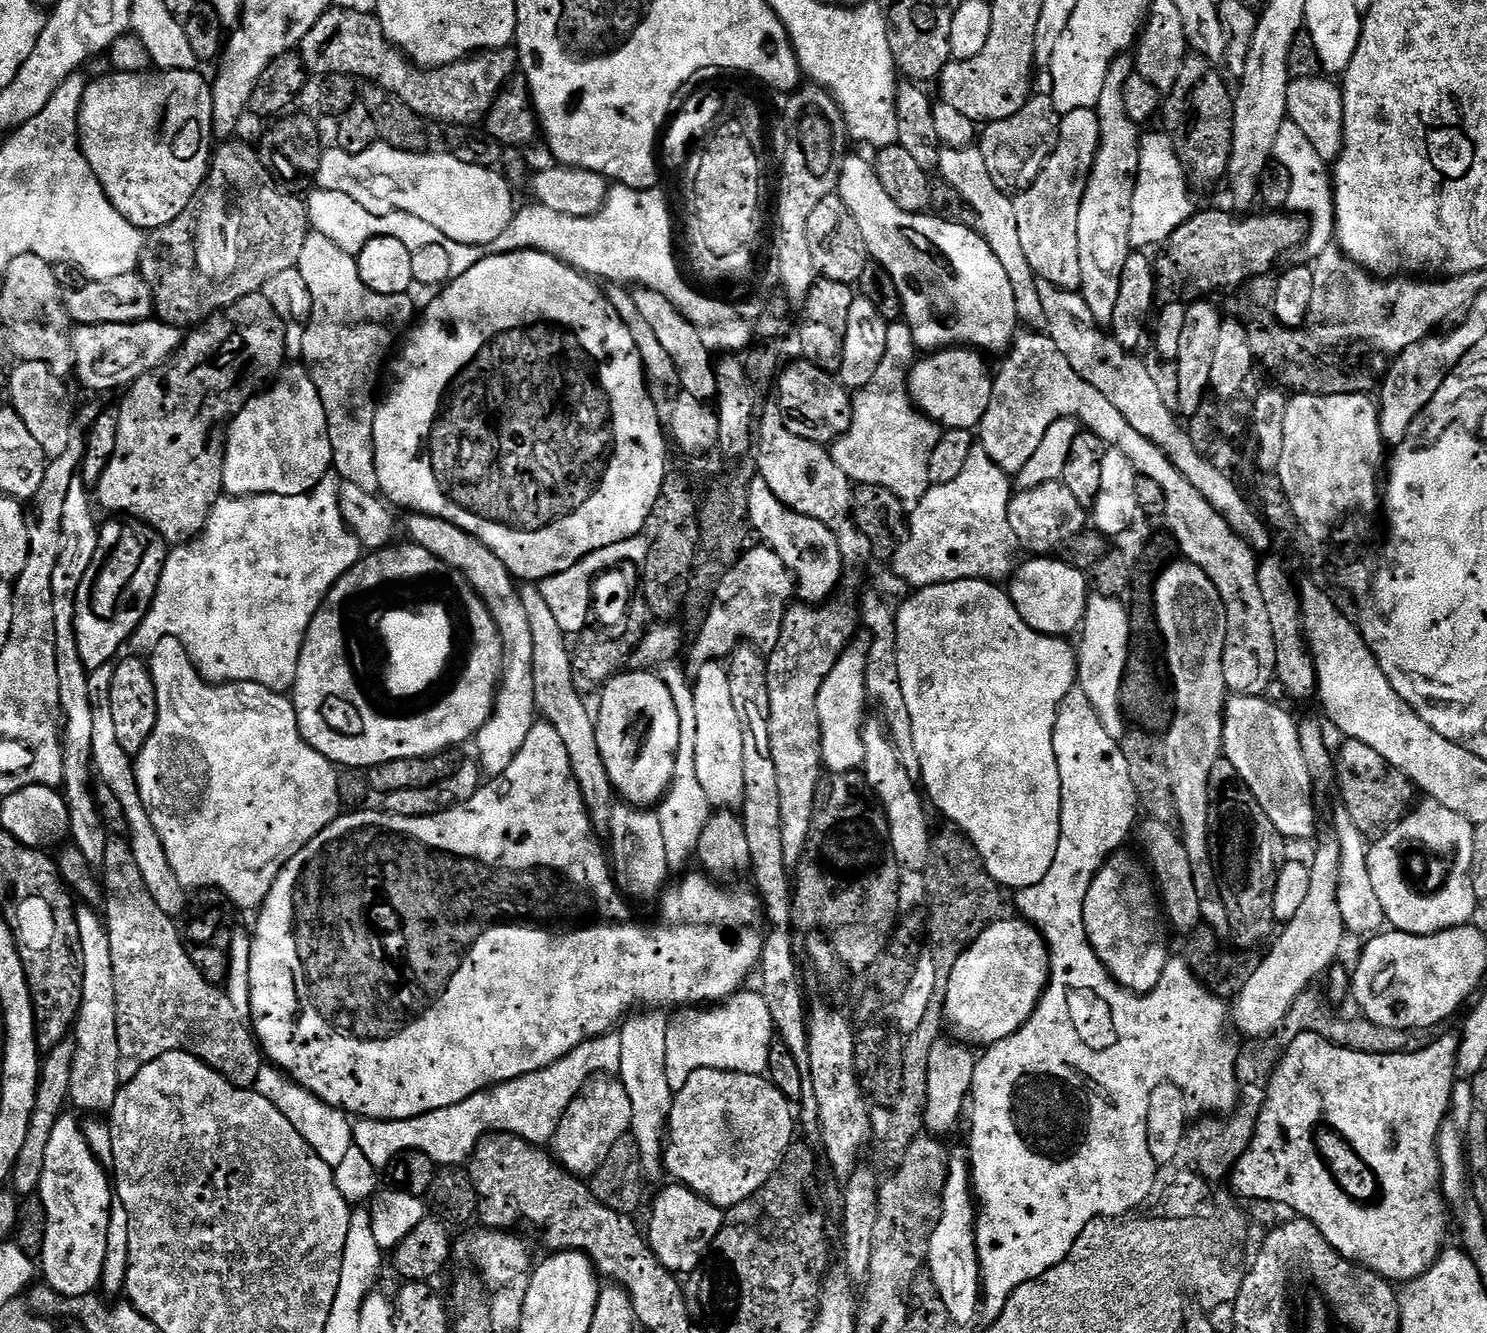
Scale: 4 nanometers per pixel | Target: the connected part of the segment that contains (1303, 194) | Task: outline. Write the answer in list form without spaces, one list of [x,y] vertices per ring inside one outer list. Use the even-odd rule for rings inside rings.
[[[1285,122],[1282,130],[1278,130],[1278,138],[1274,142],[1272,154],[1275,163],[1286,166],[1286,170],[1290,170],[1292,193],[1288,199],[1288,208],[1297,213],[1306,214],[1311,221],[1308,239],[1298,249],[1298,256],[1304,259],[1301,261],[1311,262],[1318,258],[1318,254],[1322,254],[1322,250],[1331,247],[1334,242],[1336,203],[1332,200],[1329,165],[1318,154],[1318,150],[1310,146],[1310,138],[1306,138],[1306,134],[1302,134],[1302,130],[1298,130],[1298,126],[1294,126],[1291,122]]]

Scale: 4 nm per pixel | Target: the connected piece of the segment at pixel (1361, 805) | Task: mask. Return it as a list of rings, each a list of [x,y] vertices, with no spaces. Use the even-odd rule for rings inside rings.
[[[1345,739],[1340,752],[1334,756],[1334,778],[1340,782],[1340,796],[1342,807],[1348,811],[1350,818],[1354,818],[1354,826],[1364,835],[1365,841],[1375,842],[1392,831],[1403,822],[1405,816],[1413,811],[1414,786],[1406,778],[1406,774],[1399,772],[1382,754],[1370,750],[1366,742]]]

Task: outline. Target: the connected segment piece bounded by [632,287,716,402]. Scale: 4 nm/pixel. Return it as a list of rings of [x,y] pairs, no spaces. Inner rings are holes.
[[[637,287],[632,292],[632,298],[634,306],[638,306],[638,312],[642,314],[642,318],[646,318],[646,322],[654,329],[654,334],[658,334],[658,338],[662,341],[662,347],[670,353],[670,359],[674,362],[674,366],[678,366],[681,389],[694,394],[694,398],[699,400],[715,401],[716,366],[714,352],[706,348],[696,327],[679,312],[678,307],[674,306],[670,299],[655,293],[654,290]]]

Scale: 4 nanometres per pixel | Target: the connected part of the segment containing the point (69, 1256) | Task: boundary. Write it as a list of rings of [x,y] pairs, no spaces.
[[[71,1114],[62,1115],[58,1122],[54,1122],[38,1189],[40,1201],[46,1206],[42,1276],[44,1272],[43,1279],[63,1296],[86,1296],[101,1287],[107,1227],[110,1226],[111,1202],[114,1199],[109,1173],[91,1152],[81,1125],[81,1121],[76,1121]]]

